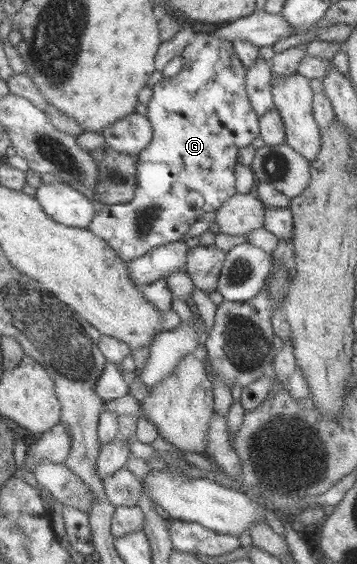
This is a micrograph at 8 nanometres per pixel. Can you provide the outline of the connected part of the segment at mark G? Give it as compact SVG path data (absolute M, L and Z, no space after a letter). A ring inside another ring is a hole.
M213 30L206 32L197 32L194 38L183 47L183 52L180 54L183 66L175 76L166 78L162 77L161 80L151 84L152 94L146 105L145 117L149 120L152 127L152 138L150 142L136 155L138 157L136 163L136 185L133 197L130 202L118 203L113 205L105 205L99 209L98 214L94 215L93 221L86 228L94 232L101 239L106 240L110 247L114 249L119 257L126 263L131 262L133 259L141 257L145 252L155 249L155 247L163 246L169 242L176 242L185 235L190 225L205 212L215 212L219 209L226 199L229 199L236 193L234 186L234 165L237 164L237 151L239 147L249 145L259 133L258 117L251 109L250 101L248 100L245 91L244 77L246 69L243 64L239 62L239 58L233 50L232 42L225 41L222 37L214 35Z

